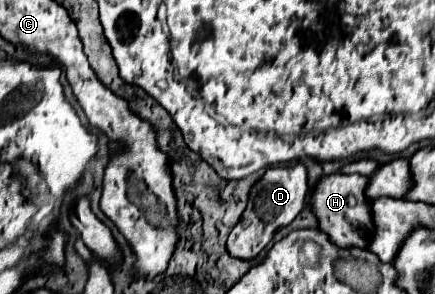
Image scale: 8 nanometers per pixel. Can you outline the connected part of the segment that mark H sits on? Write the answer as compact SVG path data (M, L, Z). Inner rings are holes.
M329 175L323 177L313 193L311 205L315 209L315 215L319 219L319 229L325 231L341 249L367 249L373 233L373 211L371 201L365 195L365 189L369 185L369 177L365 175Z

